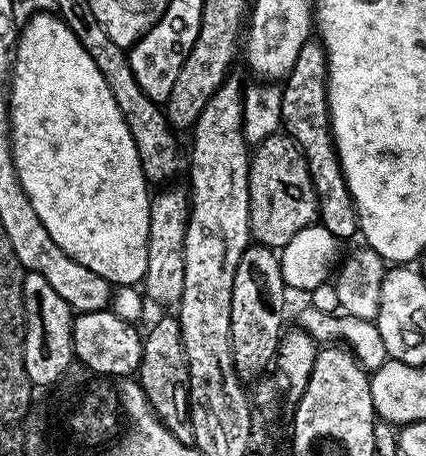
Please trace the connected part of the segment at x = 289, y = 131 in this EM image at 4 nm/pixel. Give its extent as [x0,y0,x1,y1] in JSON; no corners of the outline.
[281,39,360,242]

